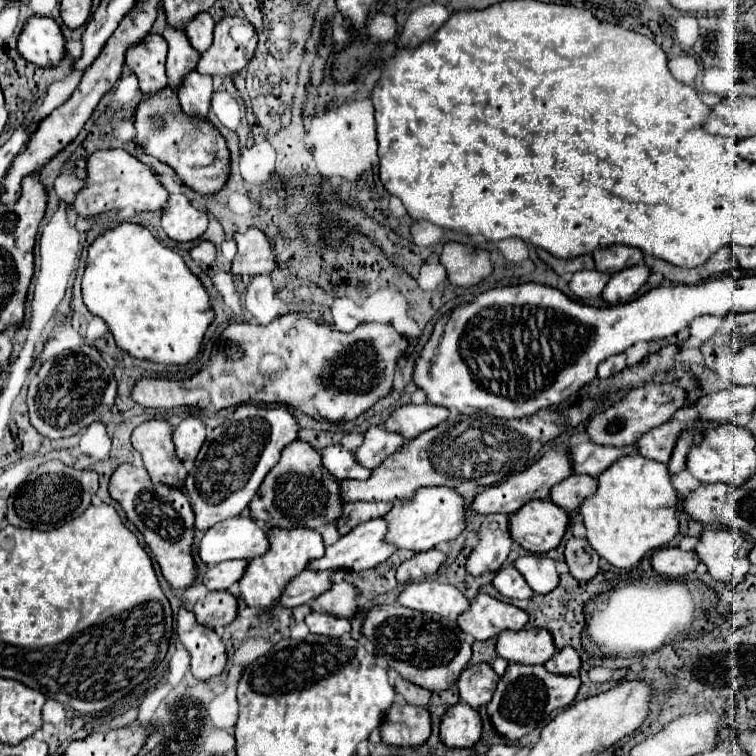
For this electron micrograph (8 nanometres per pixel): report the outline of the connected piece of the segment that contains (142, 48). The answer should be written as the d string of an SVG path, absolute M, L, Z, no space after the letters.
M149 33L137 45L127 49L125 61L129 69L137 75L143 95L153 95L155 91L167 87L165 57L167 57L167 41L163 35L155 33Z

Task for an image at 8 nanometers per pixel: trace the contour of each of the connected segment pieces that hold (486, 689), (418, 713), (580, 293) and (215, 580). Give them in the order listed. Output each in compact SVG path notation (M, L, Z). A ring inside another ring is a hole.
M491 663L469 665L459 675L459 681L457 681L459 695L471 707L487 705L493 697L497 681L499 681L499 675L493 671Z
M395 703L381 723L381 739L387 745L417 747L423 745L429 735L431 717L423 705Z
M583 269L583 271L577 271L573 275L569 287L579 299L587 301L591 297L599 297L609 279L611 279L611 273L603 273L603 271L597 271L597 269L591 269L591 271Z
M223 561L219 565L213 565L207 569L205 577L203 577L203 585L209 591L223 591L229 589L233 583L237 583L237 579L243 577L247 567L247 561Z

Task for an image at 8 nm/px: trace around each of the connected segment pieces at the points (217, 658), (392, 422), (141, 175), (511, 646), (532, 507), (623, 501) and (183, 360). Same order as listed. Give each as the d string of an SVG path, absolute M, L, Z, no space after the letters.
M181 609L177 617L177 635L191 655L191 673L199 681L209 681L225 671L225 645L217 633L195 621L191 611Z
M423 403L423 405L403 405L397 407L385 421L385 429L403 435L405 439L413 439L417 437L421 431L427 431L435 425L439 425L441 421L445 421L449 415L449 409L445 407L437 407L431 403Z
M107 149L95 151L87 161L87 185L77 195L73 207L81 217L93 217L103 211L119 211L125 207L133 207L135 211L157 211L167 205L169 193L159 183L157 173L129 155L123 149Z
M537 627L519 631L505 629L497 635L497 653L507 661L525 665L545 663L547 659L551 659L553 651L555 651L553 637L547 629Z
M531 501L509 515L509 533L529 553L547 553L559 545L569 517L551 501Z
M629 453L619 457L611 467L607 467L601 475L597 475L597 491L579 505L577 513L583 517L587 529L587 541L597 551L597 555L607 559L613 567L627 569L639 563L639 559L647 551L655 551L667 545L677 535L679 523L675 517L675 505L677 505L677 495L669 481L667 465L647 459L639 453Z
M127 221L117 223L115 227L107 227L107 229L89 245L89 255L87 255L87 265L85 265L85 273L83 273L81 291L83 291L83 303L87 305L87 309L89 309L93 315L101 317L101 319L107 323L109 331L113 333L117 345L119 345L123 351L127 351L129 355L137 357L137 359L149 359L149 361L165 363L165 365L187 365L187 363L199 353L201 339L203 339L209 323L213 321L213 311L211 311L211 307L209 307L209 295L207 295L205 287L201 285L201 281L185 267L181 255L175 253L175 251L171 251L169 247L161 245L161 243L149 233L149 229L145 229L145 227L141 227L141 225L135 225L135 223L127 223Z

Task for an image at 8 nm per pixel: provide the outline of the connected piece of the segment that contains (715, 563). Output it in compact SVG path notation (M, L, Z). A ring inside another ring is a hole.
M705 529L699 535L695 553L707 565L713 579L741 583L749 571L749 551L753 543L729 529Z

